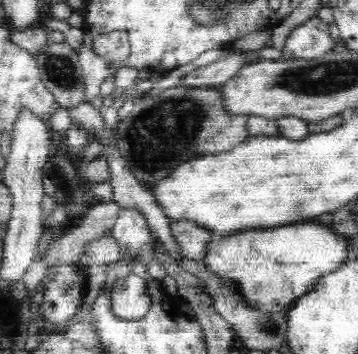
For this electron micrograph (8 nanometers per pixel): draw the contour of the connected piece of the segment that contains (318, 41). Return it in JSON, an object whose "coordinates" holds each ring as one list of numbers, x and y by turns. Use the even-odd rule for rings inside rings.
{"coordinates":[[315,16,292,30,281,53,286,58,312,59,334,51,337,39,330,35,329,24]]}

